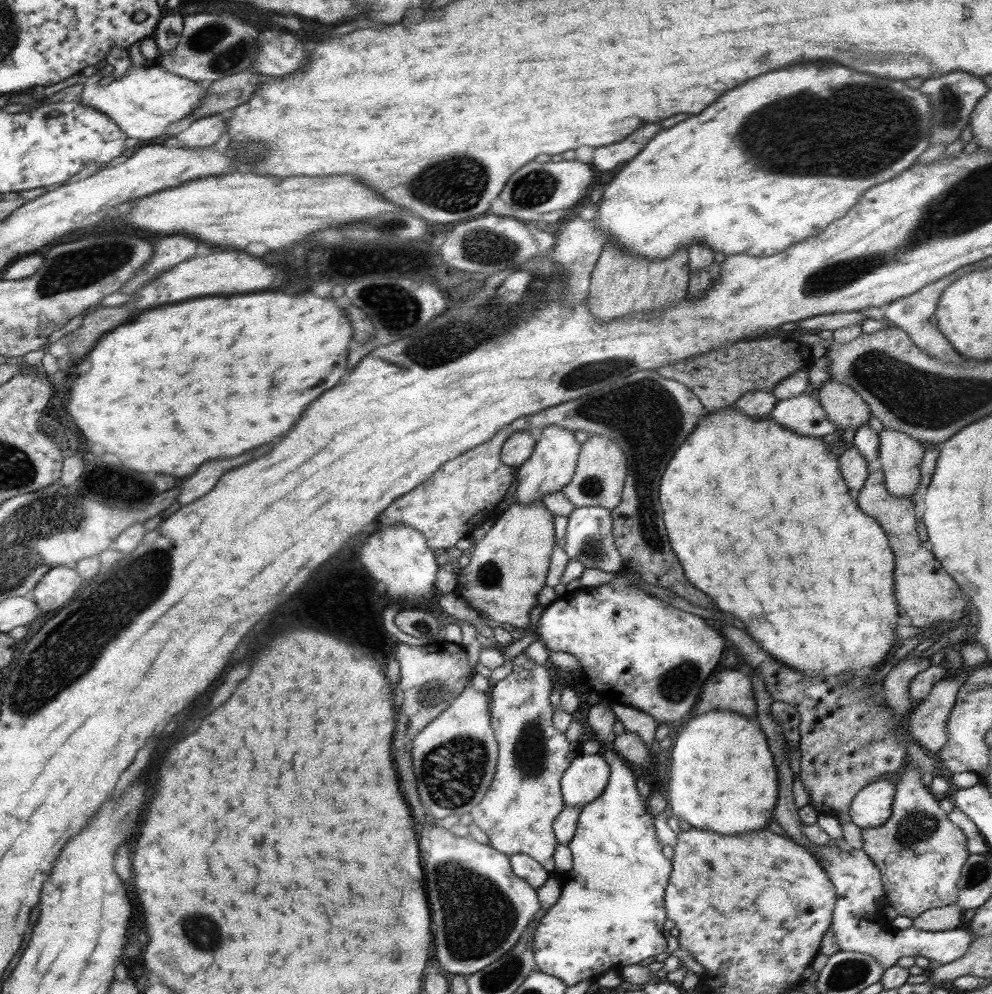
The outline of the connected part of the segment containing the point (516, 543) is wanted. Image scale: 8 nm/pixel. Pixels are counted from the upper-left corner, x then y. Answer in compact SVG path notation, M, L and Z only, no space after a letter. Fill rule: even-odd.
M542 501L510 505L475 545L466 568L460 568L455 594L502 626L524 629L530 625L530 611L539 605L537 597L546 586L549 558L556 542L553 519Z

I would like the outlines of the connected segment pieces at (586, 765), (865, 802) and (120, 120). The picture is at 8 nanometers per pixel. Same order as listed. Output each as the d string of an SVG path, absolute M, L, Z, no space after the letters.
M581 752L572 760L561 778L564 804L583 807L598 798L608 784L610 773L610 765L602 756Z
M891 781L869 782L852 799L848 810L851 821L861 829L882 826L890 818L894 793L895 785Z
M158 66L130 68L122 77L99 82L89 77L80 94L80 106L88 106L108 116L124 134L136 140L148 140L160 136L170 126L190 117L200 107L205 90L199 82L182 78Z

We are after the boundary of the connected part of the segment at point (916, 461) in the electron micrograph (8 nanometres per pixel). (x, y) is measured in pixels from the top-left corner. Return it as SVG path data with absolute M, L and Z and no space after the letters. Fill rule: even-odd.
M885 428L879 433L879 457L881 462L881 470L885 476L885 487L887 491L896 498L902 496L914 497L919 491L921 479L921 460L927 444L904 434L898 430Z

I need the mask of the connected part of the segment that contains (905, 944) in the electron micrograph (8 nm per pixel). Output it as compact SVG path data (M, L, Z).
M818 845L818 852L813 855L835 886L836 902L831 927L840 951L869 954L884 970L896 965L902 956L924 956L934 965L943 965L958 960L976 938L972 932L958 927L940 932L928 932L914 927L902 930L886 928L886 918L876 904L877 900L885 896L884 884L881 872L872 859L861 849L844 852L832 848L832 845Z

